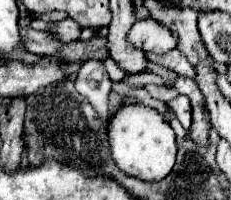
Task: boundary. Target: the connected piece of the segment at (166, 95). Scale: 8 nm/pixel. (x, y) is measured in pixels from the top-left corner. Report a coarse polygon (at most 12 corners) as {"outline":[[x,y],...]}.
{"outline":[[145,84],[143,88],[155,100],[173,100],[179,94],[175,88]]}

